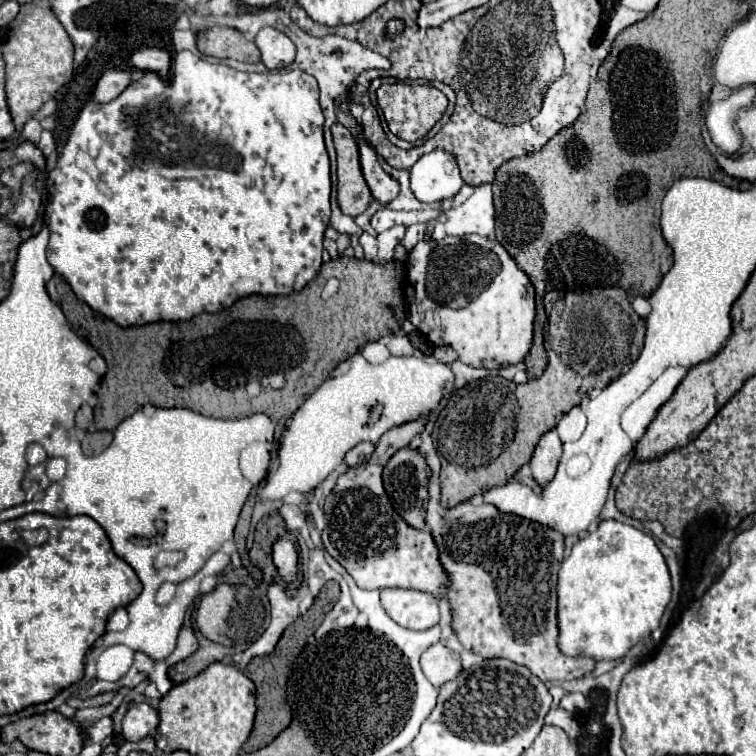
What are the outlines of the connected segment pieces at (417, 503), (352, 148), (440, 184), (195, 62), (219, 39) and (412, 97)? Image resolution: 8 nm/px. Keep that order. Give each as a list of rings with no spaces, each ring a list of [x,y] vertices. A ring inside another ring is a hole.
[[[400,448],[386,464],[384,468],[384,488],[390,496],[392,506],[396,506],[396,510],[400,512],[400,516],[414,528],[424,530],[426,522],[426,506],[428,506],[428,480],[430,480],[430,466],[426,464],[426,456],[420,450],[412,450],[412,448]]]
[[[332,126],[334,146],[338,152],[338,204],[340,210],[348,216],[360,216],[372,202],[370,188],[362,176],[358,142],[352,132],[342,126]]]
[[[442,148],[420,156],[410,168],[410,188],[414,196],[426,204],[456,196],[462,184],[464,180],[460,176],[456,158]]]
[[[184,50],[174,56],[172,78],[164,82],[158,74],[146,72],[140,80],[134,80],[116,100],[108,104],[90,102],[80,112],[72,126],[72,132],[58,156],[56,168],[50,172],[50,204],[46,206],[48,227],[48,262],[60,272],[74,294],[82,298],[92,310],[114,320],[122,328],[144,326],[152,322],[190,320],[200,312],[218,312],[232,306],[236,300],[250,294],[278,296],[302,290],[312,278],[316,278],[322,264],[323,238],[330,224],[330,158],[324,146],[324,114],[318,104],[318,84],[314,76],[300,70],[276,70],[276,72],[240,72],[226,64],[212,64],[204,58],[196,58]],[[202,138],[224,146],[226,150],[212,150]]]
[[[216,26],[218,30],[206,30],[198,34],[198,50],[214,58],[234,58],[254,64],[260,60],[258,48],[246,36],[228,26]]]
[[[382,84],[378,88],[378,104],[384,112],[384,118],[390,126],[390,132],[396,134],[402,140],[408,142],[416,142],[420,138],[424,138],[424,134],[428,134],[428,130],[442,118],[442,114],[446,112],[448,106],[448,98],[436,90],[434,86],[420,86],[420,84]]]

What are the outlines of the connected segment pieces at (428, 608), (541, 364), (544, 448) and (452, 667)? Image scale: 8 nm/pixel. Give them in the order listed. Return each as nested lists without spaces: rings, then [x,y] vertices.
[[[386,588],[380,592],[386,614],[400,626],[410,630],[426,630],[438,624],[438,600],[418,590]]]
[[[538,318],[538,322],[536,322],[536,332],[538,334],[534,334],[534,344],[530,348],[530,354],[524,360],[530,380],[540,378],[544,368],[546,368],[546,350],[544,350],[544,338],[542,338],[544,324],[540,324],[540,322],[546,322],[546,318]]]
[[[550,430],[540,438],[534,450],[534,456],[530,460],[532,478],[536,480],[536,484],[548,484],[548,480],[552,480],[552,476],[556,474],[560,456],[562,456],[562,442],[556,430]]]
[[[442,642],[430,646],[422,658],[422,672],[426,674],[426,678],[440,688],[442,684],[454,680],[460,672],[462,672],[462,664],[460,664],[460,654],[450,650],[448,646],[444,646]]]

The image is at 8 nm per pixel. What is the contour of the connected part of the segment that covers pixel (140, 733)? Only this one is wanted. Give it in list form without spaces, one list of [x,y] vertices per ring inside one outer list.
[[[146,702],[132,704],[122,718],[122,735],[130,742],[140,742],[142,738],[154,734],[156,728],[158,728],[158,714]]]

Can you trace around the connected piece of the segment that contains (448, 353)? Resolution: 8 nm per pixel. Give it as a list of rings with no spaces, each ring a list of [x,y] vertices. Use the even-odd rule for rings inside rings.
[[[438,346],[434,348],[434,356],[444,362],[444,364],[452,364],[454,360],[458,360],[458,354],[454,352],[454,348],[448,348],[448,346]]]

